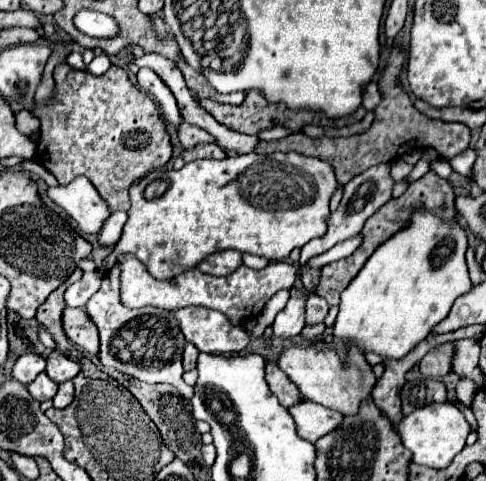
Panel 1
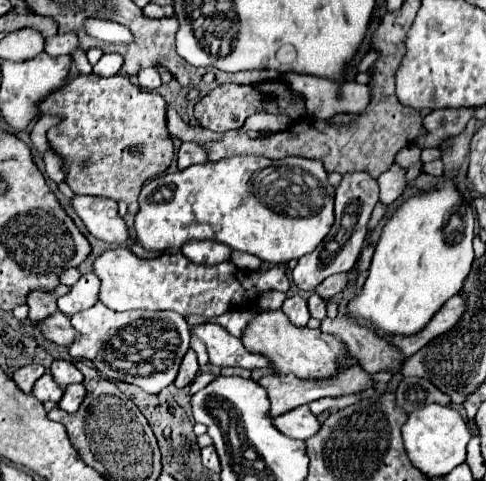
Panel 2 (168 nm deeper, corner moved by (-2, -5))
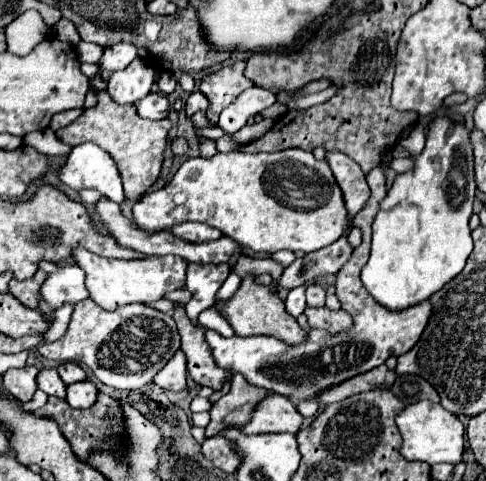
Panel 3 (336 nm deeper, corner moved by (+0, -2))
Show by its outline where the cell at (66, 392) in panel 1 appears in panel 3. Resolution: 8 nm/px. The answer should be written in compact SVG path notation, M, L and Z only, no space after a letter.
M89 380L67 386L67 402L73 408L91 408L91 404L95 404L97 394L99 394L99 390Z

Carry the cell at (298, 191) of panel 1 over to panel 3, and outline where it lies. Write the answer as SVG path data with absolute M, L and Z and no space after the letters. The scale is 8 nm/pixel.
M289 148L289 150L281 150L281 152L273 152L273 154L247 154L247 152L229 152L229 154L215 154L211 158L189 158L187 162L181 164L181 168L177 170L175 178L161 190L155 190L151 194L145 194L141 200L135 202L133 206L133 218L139 224L139 228L147 230L147 232L159 232L165 228L171 228L173 224L179 222L205 222L217 230L221 230L225 236L233 238L239 246L243 248L251 248L253 252L263 252L263 254L273 254L279 250L291 250L291 252L315 252L319 248L325 248L327 244L333 244L335 240L339 240L339 236L345 234L345 230L349 230L349 212L347 206L343 206L343 192L329 168L329 164L325 160L317 160L311 152L303 150L303 148Z

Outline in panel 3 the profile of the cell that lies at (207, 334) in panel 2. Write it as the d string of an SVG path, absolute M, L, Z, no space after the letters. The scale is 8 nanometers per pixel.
M381 164L379 168L371 170L367 174L367 184L371 188L371 196L367 200L367 206L359 214L353 216L353 226L357 226L363 232L363 242L359 248L353 250L349 262L341 272L337 274L335 282L335 296L341 296L341 308L351 314L353 328L347 332L327 334L325 330L309 330L307 340L297 346L289 346L283 340L277 340L273 336L231 336L223 338L221 334L207 330L207 342L213 350L215 362L231 372L239 372L245 376L249 384L255 384L259 388L275 390L277 394L283 394L285 398L293 400L293 404L303 400L315 400L319 392L333 388L335 384L341 384L343 380L349 380L353 376L365 374L377 366L381 366L389 356L401 356L405 354L413 344L417 344L421 332L425 330L429 316L431 316L431 302L423 300L423 304L415 304L411 308L403 308L403 312L387 312L387 308L379 308L375 300L371 300L371 294L363 288L363 282L359 280L361 268L369 260L369 248L371 248L371 224L379 210L379 200L385 198L387 186L385 186L385 170L387 164Z

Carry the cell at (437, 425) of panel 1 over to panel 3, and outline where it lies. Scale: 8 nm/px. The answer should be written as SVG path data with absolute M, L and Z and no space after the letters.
M415 402L405 406L397 416L395 416L395 424L401 432L401 454L407 460L421 460L427 464L439 464L439 462L451 462L457 464L461 462L461 454L463 454L463 424L459 422L459 418L451 412L447 412L441 404L435 402Z

